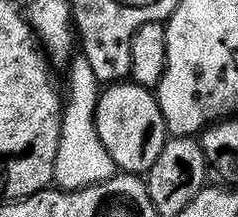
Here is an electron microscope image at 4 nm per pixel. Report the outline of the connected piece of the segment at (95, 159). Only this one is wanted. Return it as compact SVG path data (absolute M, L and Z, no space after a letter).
M81 53L70 60L70 83L65 87L63 104L63 124L59 130L57 157L53 161L53 183L56 188L79 191L95 183L103 183L116 174L117 168L113 157L102 145L95 124L95 110L101 92L101 85L93 73L89 61Z

